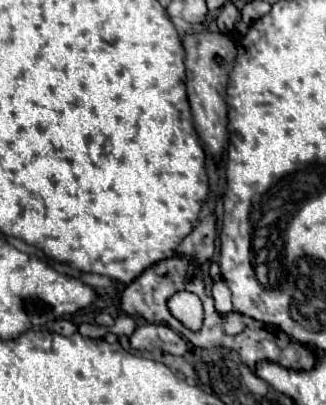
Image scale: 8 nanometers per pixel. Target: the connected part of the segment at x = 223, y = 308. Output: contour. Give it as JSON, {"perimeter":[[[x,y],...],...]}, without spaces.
{"perimeter":[[[220,280],[220,282],[214,282],[212,286],[212,296],[214,296],[214,306],[216,306],[216,312],[220,316],[232,312],[232,300],[230,300],[230,290],[228,286]]]}

